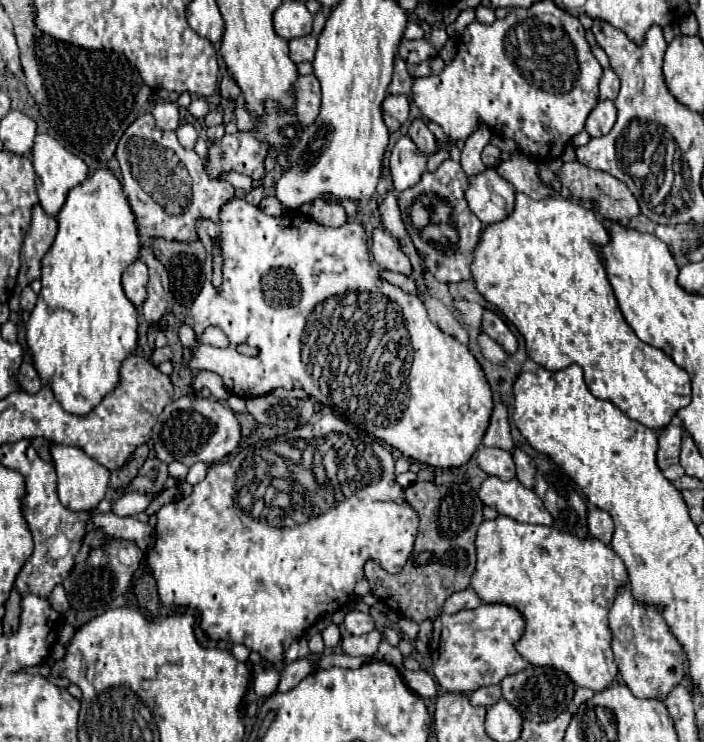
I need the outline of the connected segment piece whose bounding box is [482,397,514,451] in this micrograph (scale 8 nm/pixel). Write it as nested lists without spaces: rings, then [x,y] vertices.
[[[496,397],[494,411],[490,417],[490,425],[484,433],[482,443],[488,447],[500,447],[506,451],[510,451],[514,447],[512,437],[510,437],[510,427],[508,427],[508,411],[506,411],[506,405],[498,397]]]

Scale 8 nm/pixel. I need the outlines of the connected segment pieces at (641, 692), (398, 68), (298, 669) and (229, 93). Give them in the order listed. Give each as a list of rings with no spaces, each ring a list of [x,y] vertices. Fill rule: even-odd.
[[[630,585],[618,587],[614,605],[610,609],[610,631],[612,631],[612,651],[618,671],[630,691],[636,697],[664,699],[668,691],[682,683],[684,679],[684,651],[676,641],[674,633],[662,617],[662,611],[654,605],[640,603],[634,599]]]
[[[396,59],[396,63],[394,63],[394,77],[392,77],[392,83],[390,83],[388,91],[392,95],[400,95],[400,93],[408,95],[410,89],[412,89],[412,83],[414,83],[414,79],[408,73],[408,65],[402,59]]]
[[[298,659],[294,663],[288,663],[284,665],[284,669],[280,671],[280,683],[278,683],[278,689],[276,691],[290,691],[294,689],[304,677],[308,677],[312,673],[312,661],[308,659]]]
[[[224,73],[222,75],[222,81],[220,81],[220,95],[222,97],[226,97],[226,99],[234,99],[234,97],[238,97],[242,91],[240,91],[240,87],[236,85],[236,81],[228,75],[228,73]]]

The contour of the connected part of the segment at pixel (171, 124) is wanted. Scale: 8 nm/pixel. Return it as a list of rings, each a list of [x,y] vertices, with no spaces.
[[[158,103],[152,111],[152,117],[156,121],[158,129],[174,131],[178,127],[178,105],[176,103]]]

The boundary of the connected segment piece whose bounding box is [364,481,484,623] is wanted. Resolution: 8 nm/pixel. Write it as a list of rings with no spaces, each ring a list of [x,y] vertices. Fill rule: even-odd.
[[[416,481],[406,491],[406,501],[420,515],[420,529],[416,545],[404,569],[396,575],[368,561],[366,579],[372,587],[372,595],[386,603],[400,617],[408,617],[422,623],[440,615],[440,605],[452,595],[470,585],[470,575],[476,565],[474,537],[482,519],[482,501],[470,485],[434,485],[428,481]]]

